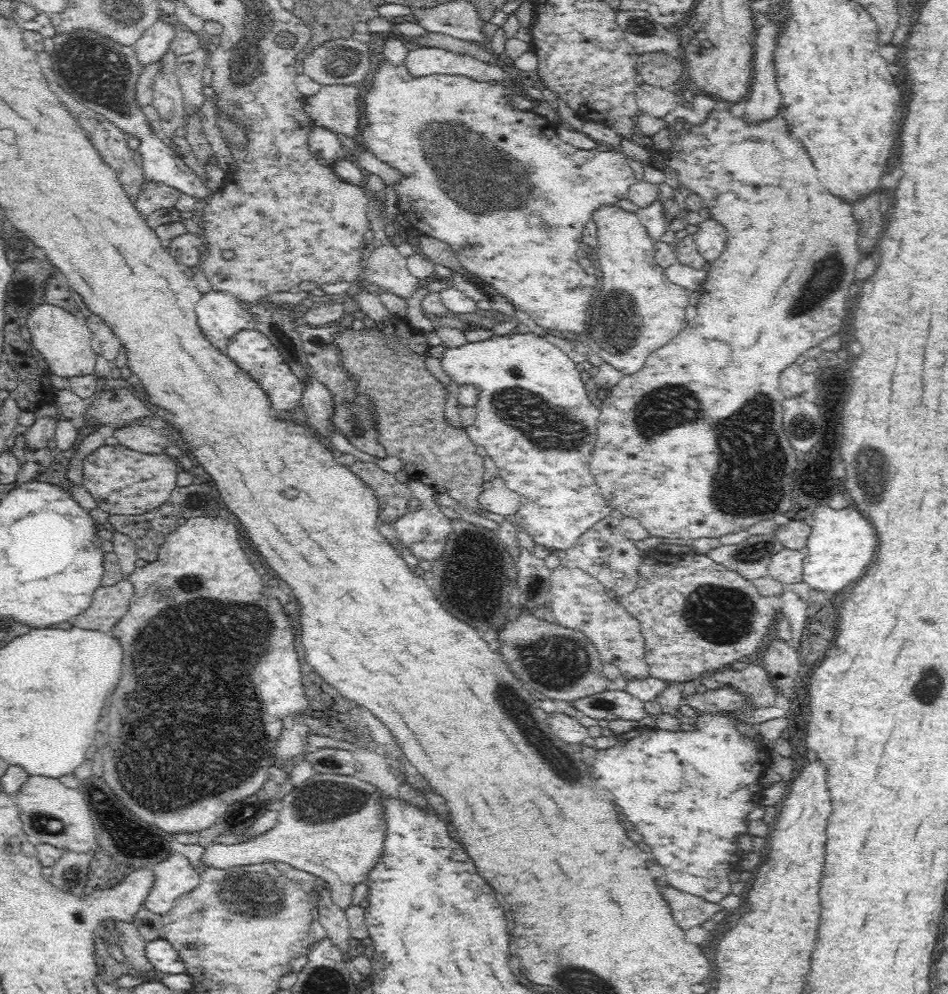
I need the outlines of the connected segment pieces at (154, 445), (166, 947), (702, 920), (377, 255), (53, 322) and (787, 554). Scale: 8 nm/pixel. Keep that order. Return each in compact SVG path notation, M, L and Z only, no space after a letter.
M142 422L116 429L113 436L120 444L143 453L160 454L171 444L147 423Z
M166 939L147 941L144 958L150 959L166 975L186 973L186 963Z
M664 888L664 896L670 900L674 920L688 930L694 926L708 924L715 912L724 910L720 903L713 903L700 896L681 891L678 888Z
M385 242L374 244L374 250L364 262L366 264L361 266L364 278L396 296L411 297L421 283L408 271L406 258L400 255L395 246Z
M38 304L28 310L24 324L30 334L32 348L42 356L49 375L60 377L84 376L95 373L96 355L89 343L90 331L76 312L67 311L54 304Z
M785 547L772 556L768 564L768 575L784 586L802 582L802 564L806 555L804 550L790 550Z

